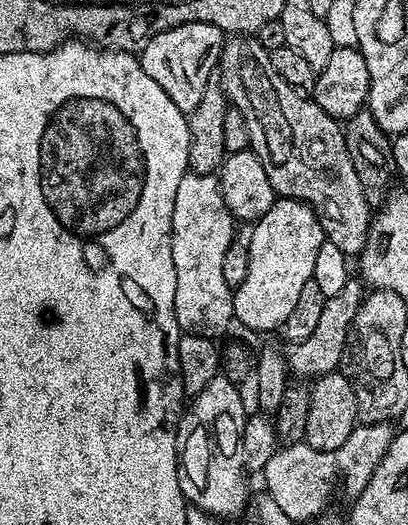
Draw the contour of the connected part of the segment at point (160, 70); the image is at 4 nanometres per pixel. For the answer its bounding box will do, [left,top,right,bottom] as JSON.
[138,22,224,116]

